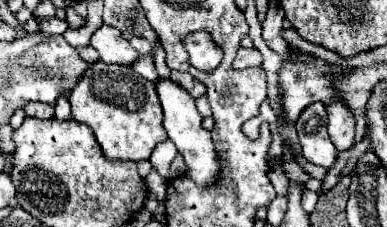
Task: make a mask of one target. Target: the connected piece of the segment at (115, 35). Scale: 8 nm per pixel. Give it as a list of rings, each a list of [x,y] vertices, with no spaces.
[[[102,24],[92,34],[92,42],[90,44],[98,50],[100,58],[106,64],[124,64],[124,66],[130,66],[130,64],[134,64],[138,60],[138,52],[134,52],[130,42],[122,36],[122,32],[118,28]]]

